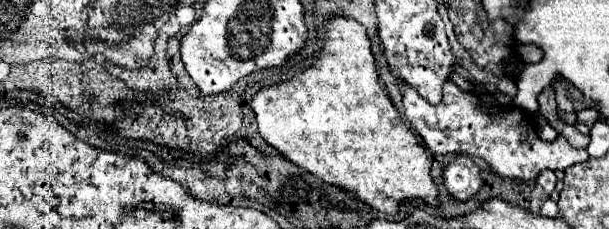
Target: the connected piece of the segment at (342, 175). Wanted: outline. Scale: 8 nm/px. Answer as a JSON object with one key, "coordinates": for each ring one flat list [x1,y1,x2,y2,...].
{"coordinates":[[331,17,325,21,325,41,319,57,311,67,293,79,259,89,249,107,257,115,261,137,283,153,291,163,307,169,325,183,353,191,361,201,383,213,395,213,403,199,421,199,437,205,437,187,429,175,431,163,419,139,401,119,395,105,385,95,365,27,355,19]]}

